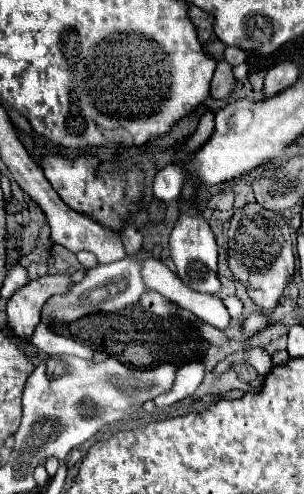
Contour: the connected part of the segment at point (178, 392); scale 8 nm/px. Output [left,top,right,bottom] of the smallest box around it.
[154,362,204,406]

